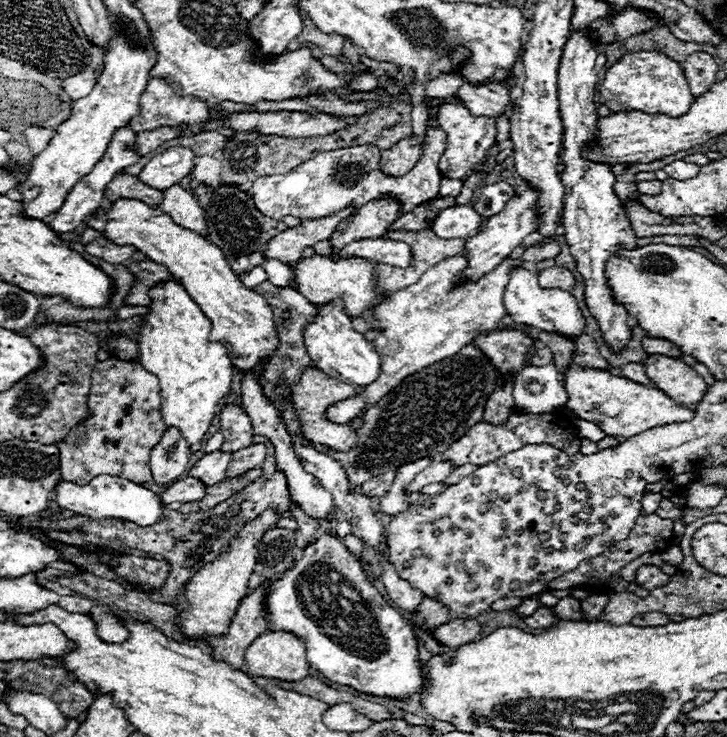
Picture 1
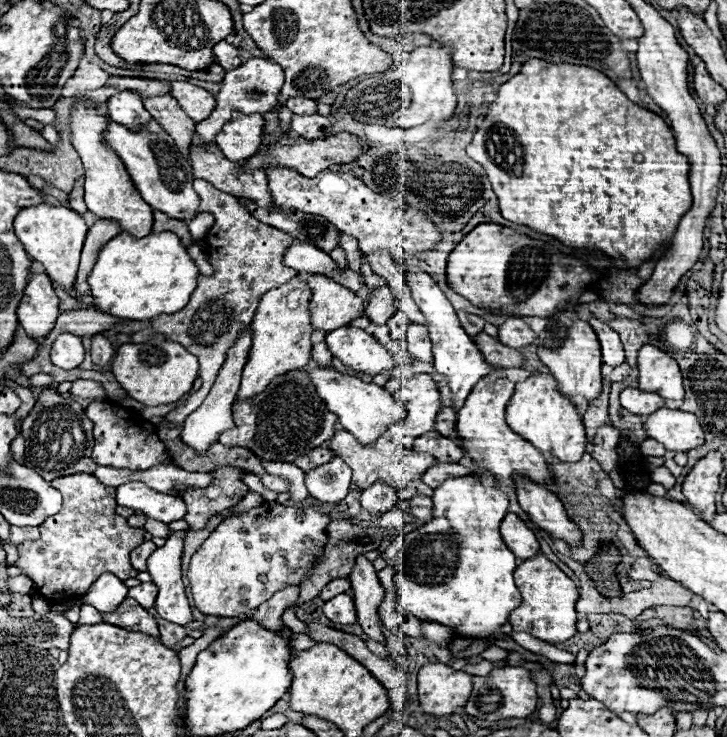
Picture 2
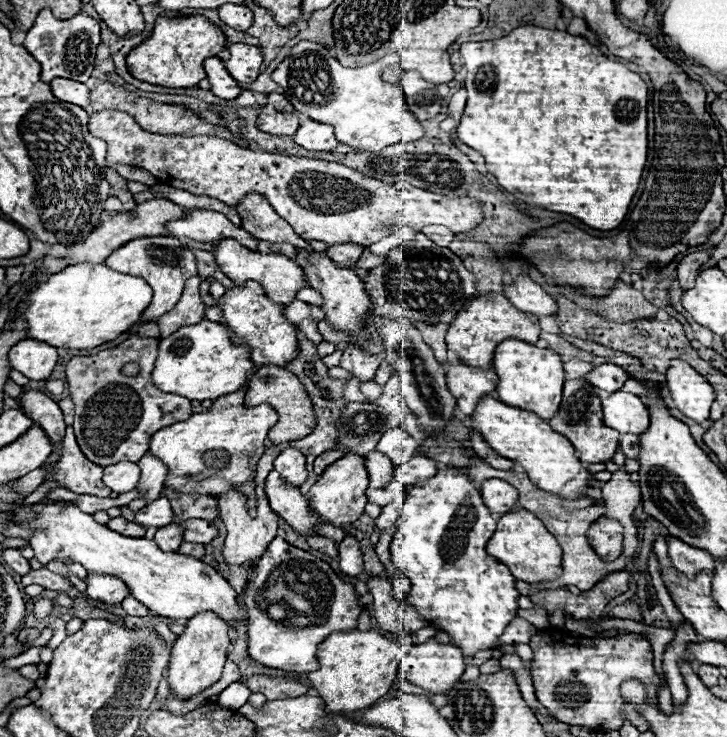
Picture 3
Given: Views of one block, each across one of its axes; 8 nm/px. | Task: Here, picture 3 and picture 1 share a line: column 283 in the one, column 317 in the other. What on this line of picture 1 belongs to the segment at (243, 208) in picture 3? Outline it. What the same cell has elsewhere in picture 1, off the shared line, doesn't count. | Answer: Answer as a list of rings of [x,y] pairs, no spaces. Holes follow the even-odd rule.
[[[346,206],[338,212],[332,212],[324,218],[316,218],[316,220],[302,220],[300,226],[288,228],[286,232],[282,232],[280,236],[274,236],[268,244],[266,244],[266,258],[276,258],[282,260],[284,264],[296,264],[302,258],[302,250],[306,246],[314,246],[316,242],[328,240],[332,236],[332,232],[336,230],[336,226],[352,216],[354,208]]]

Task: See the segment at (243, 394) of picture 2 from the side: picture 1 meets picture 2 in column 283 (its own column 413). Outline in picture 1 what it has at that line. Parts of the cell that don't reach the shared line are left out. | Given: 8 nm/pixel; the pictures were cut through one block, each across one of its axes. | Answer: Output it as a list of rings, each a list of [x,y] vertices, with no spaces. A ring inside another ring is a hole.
[[[550,242],[544,246],[530,246],[528,250],[524,250],[520,260],[504,258],[498,268],[494,268],[490,274],[484,274],[476,284],[468,282],[454,288],[454,280],[466,268],[466,258],[458,254],[454,258],[448,258],[432,266],[428,272],[424,272],[424,276],[414,286],[402,288],[400,292],[388,296],[388,300],[372,312],[374,328],[364,334],[364,338],[376,348],[376,352],[382,358],[378,380],[372,382],[370,386],[364,386],[356,396],[328,406],[324,414],[326,420],[332,424],[348,424],[350,420],[358,418],[358,414],[364,408],[378,404],[380,398],[392,392],[408,376],[448,356],[454,356],[466,344],[470,344],[474,336],[496,330],[498,322],[506,316],[502,296],[504,296],[504,286],[510,278],[512,266],[522,264],[522,262],[548,260],[548,258],[554,258],[558,252],[560,252],[560,246],[556,242]]]

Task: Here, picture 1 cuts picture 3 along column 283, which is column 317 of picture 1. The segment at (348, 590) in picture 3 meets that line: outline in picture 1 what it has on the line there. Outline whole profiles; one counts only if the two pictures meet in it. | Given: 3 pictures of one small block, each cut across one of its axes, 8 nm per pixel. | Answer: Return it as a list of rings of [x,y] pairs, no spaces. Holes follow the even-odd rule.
[[[326,532],[308,544],[294,568],[268,588],[266,608],[270,630],[296,634],[306,644],[308,664],[328,680],[362,694],[396,700],[424,688],[412,624],[366,580],[360,560],[348,552],[338,536]]]

